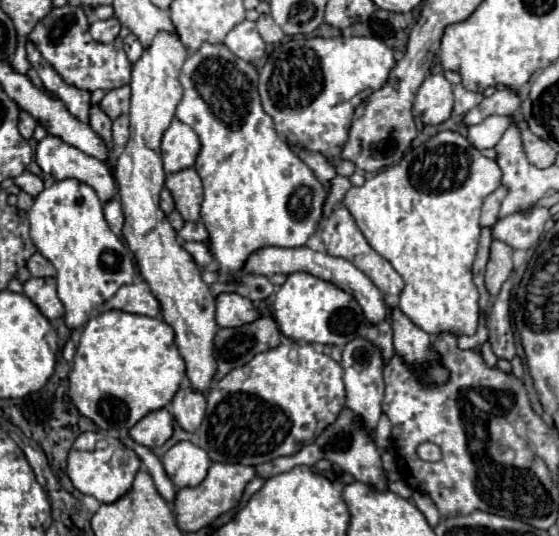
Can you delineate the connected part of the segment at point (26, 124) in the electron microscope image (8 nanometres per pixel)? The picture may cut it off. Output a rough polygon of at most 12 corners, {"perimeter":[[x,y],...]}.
{"perimeter":[[20,110],[18,130],[26,140],[30,140],[36,128],[28,112]]}

